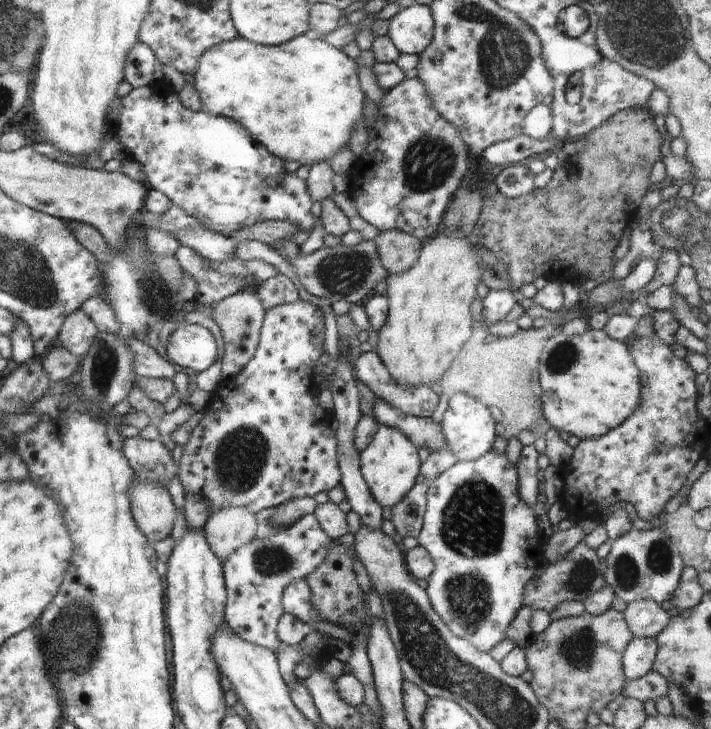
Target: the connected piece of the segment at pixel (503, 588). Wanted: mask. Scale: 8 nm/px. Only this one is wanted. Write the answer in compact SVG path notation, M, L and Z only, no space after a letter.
M490 450L477 460L457 461L453 466L444 470L436 480L427 484L427 508L425 509L423 526L417 538L420 545L430 554L435 568L432 575L427 579L428 586L425 592L427 593L433 610L442 618L442 621L448 626L448 629L450 629L455 636L468 640L475 648L486 653L490 653L498 642L505 640L506 628L512 623L512 620L514 620L523 606L522 600L524 600L523 593L525 585L535 576L535 572L542 562L541 547L544 540L538 532L538 518L534 517L533 508L520 497L519 481L517 466L514 466L514 464L508 460L507 454L498 454L498 452Z

